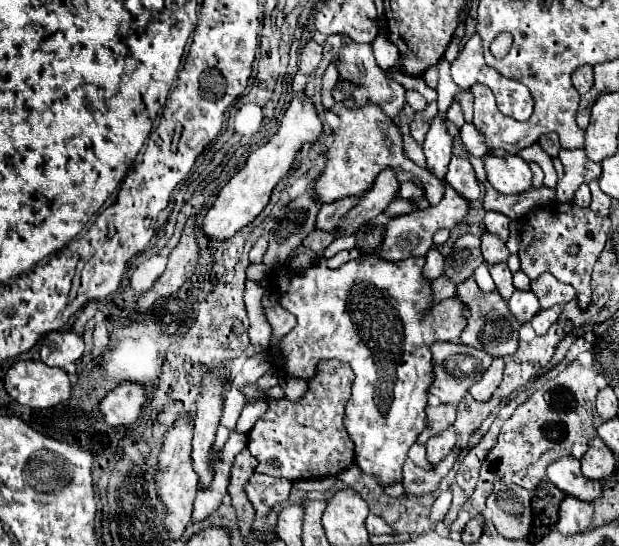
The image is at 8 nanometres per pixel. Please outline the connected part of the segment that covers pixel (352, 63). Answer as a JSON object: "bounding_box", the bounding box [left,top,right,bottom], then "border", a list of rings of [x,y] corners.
{"bounding_box":[333,42,406,118],"border":[[[351,42],[351,44],[343,46],[341,52],[339,52],[337,64],[339,64],[341,78],[347,78],[347,80],[353,80],[353,82],[359,84],[359,90],[355,90],[353,94],[345,94],[345,92],[341,92],[341,90],[335,88],[335,90],[333,90],[333,98],[335,98],[337,102],[341,102],[341,100],[345,100],[345,98],[353,98],[353,100],[357,102],[357,106],[363,106],[365,100],[371,100],[371,102],[379,104],[379,106],[383,108],[383,112],[387,112],[389,118],[395,118],[395,116],[401,112],[401,108],[403,108],[403,104],[405,104],[406,90],[397,80],[393,80],[393,78],[387,74],[387,70],[379,68],[379,64],[375,62],[373,46],[371,46],[371,44],[355,44],[355,42]]]}

